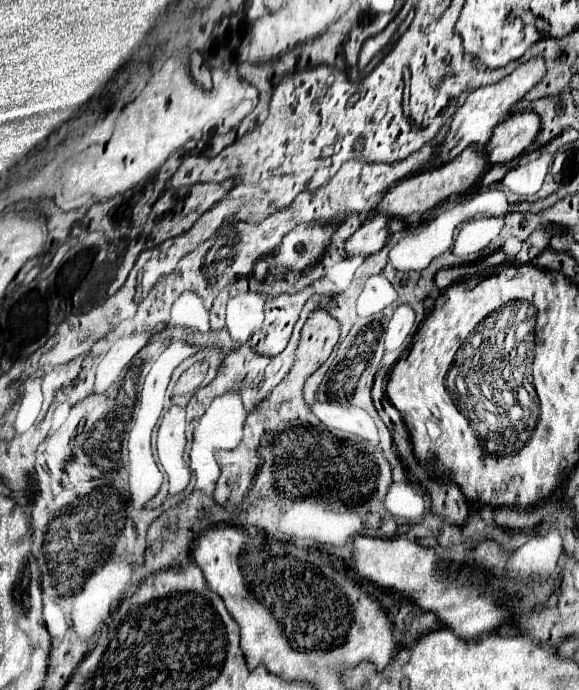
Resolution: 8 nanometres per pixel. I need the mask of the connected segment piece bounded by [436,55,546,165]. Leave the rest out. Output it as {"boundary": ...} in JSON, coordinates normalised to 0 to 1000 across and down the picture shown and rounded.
{"boundary":[[[929,80],[915,88],[908,88],[905,94],[895,94],[881,109],[867,112],[864,117],[850,120],[850,123],[836,123],[836,126],[826,126],[819,132],[808,135],[808,143],[798,155],[791,155],[791,161],[784,164],[781,170],[781,178],[777,178],[777,193],[770,196],[767,207],[760,210],[760,222],[753,228],[753,239],[763,239],[770,233],[781,233],[788,225],[794,225],[794,219],[801,219],[808,210],[822,210],[822,213],[839,213],[839,207],[846,204],[857,181],[864,175],[870,175],[884,155],[940,112],[943,106],[943,94],[940,94],[940,83]]]}

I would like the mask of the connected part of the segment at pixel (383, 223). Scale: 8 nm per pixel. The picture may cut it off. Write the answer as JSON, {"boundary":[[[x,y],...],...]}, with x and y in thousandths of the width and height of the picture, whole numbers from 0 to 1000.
{"boundary":[[[639,314],[632,317],[622,332],[598,346],[594,361],[601,372],[632,372],[639,367],[649,367],[663,358],[674,335],[670,335],[674,314]]]}

